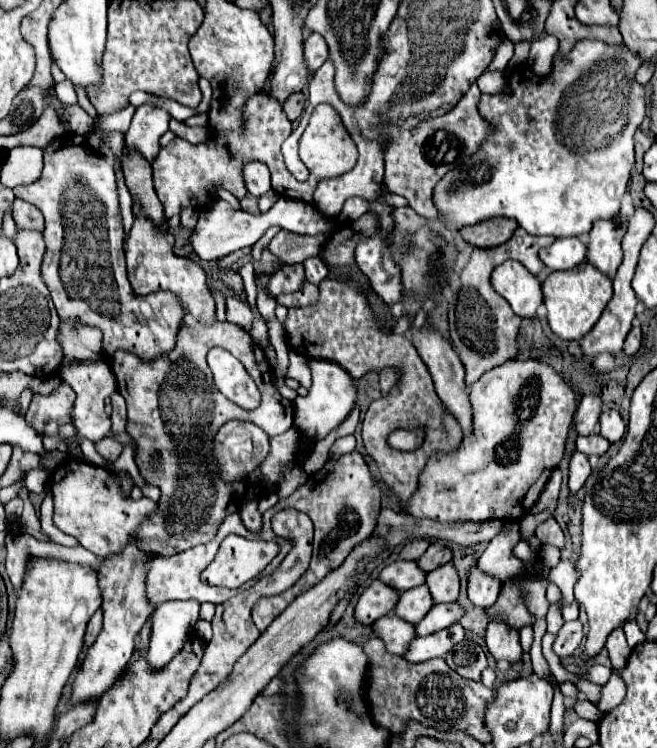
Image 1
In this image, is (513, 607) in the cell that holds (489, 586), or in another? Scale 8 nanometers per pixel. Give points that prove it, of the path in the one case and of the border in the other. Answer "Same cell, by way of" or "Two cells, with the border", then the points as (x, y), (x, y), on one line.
Two cells, with the border (485, 610), (489, 609), (498, 600), (500, 589), (503, 585), (503, 582)

